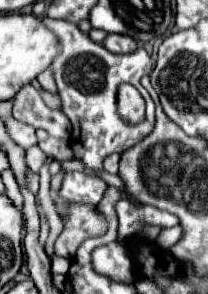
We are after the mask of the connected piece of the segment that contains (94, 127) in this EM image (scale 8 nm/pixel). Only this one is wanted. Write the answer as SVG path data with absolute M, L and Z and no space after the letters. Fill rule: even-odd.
M43 17L41 21L45 23L45 27L49 31L53 31L53 35L57 37L59 49L61 49L61 53L53 59L51 69L53 69L53 77L57 81L59 97L63 101L63 113L69 117L69 121L73 125L73 131L71 131L71 149L73 149L73 155L75 155L75 159L83 161L87 175L99 175L103 171L103 159L107 155L111 155L111 153L123 153L123 151L131 149L133 145L137 145L141 139L145 139L153 131L153 125L155 125L155 103L153 103L151 95L139 83L139 79L143 75L151 75L151 71L153 71L151 55L145 49L137 49L137 51L127 53L127 55L117 55L117 53L107 51L101 43L91 41L89 35L81 33L75 23L61 21L61 19L49 19L49 17ZM121 83L135 85L139 89L139 93L143 95L143 99L147 101L147 115L145 115L145 119L141 123L131 125L123 117L119 117L119 111L117 111L117 89L119 89Z

